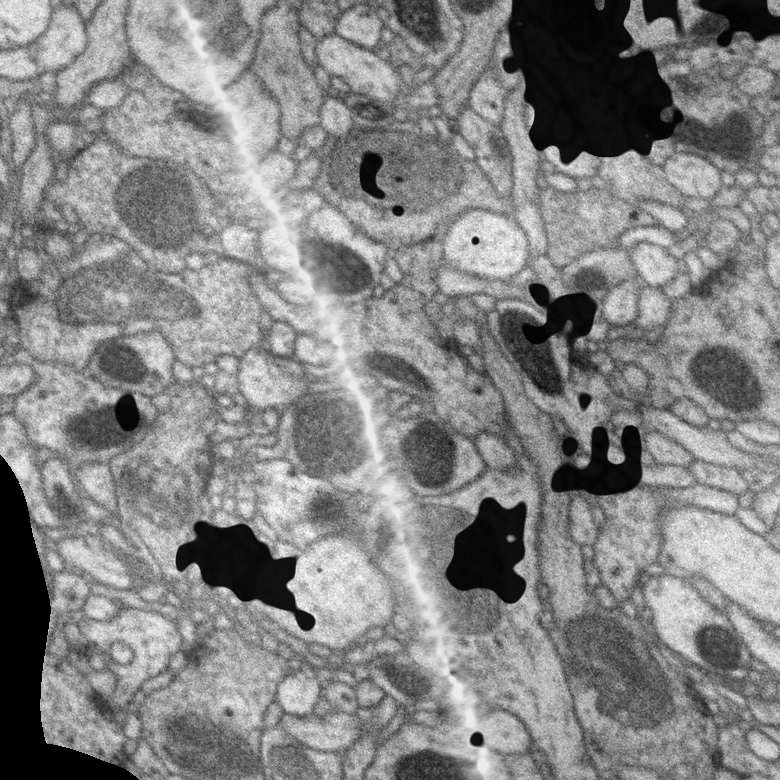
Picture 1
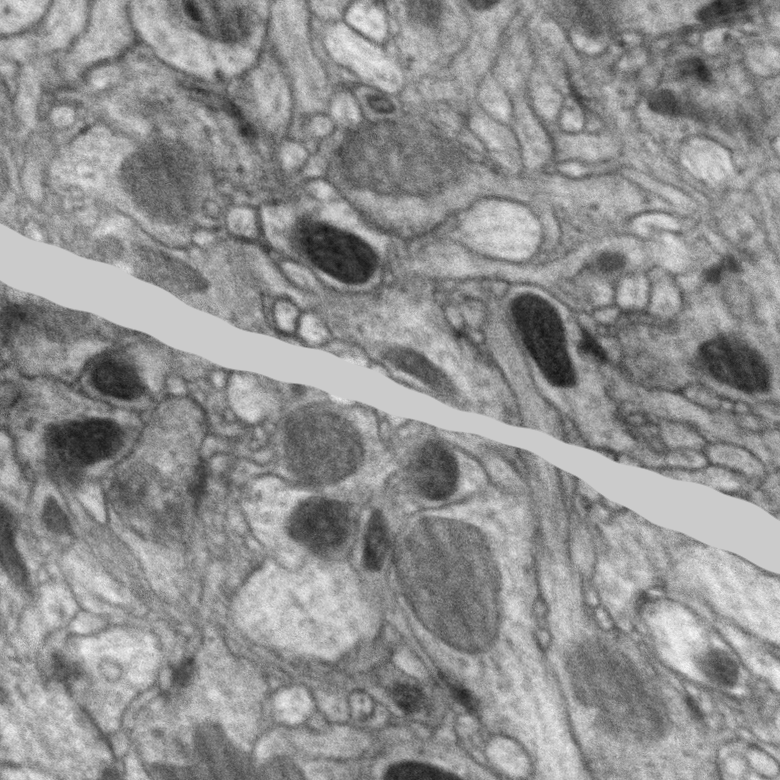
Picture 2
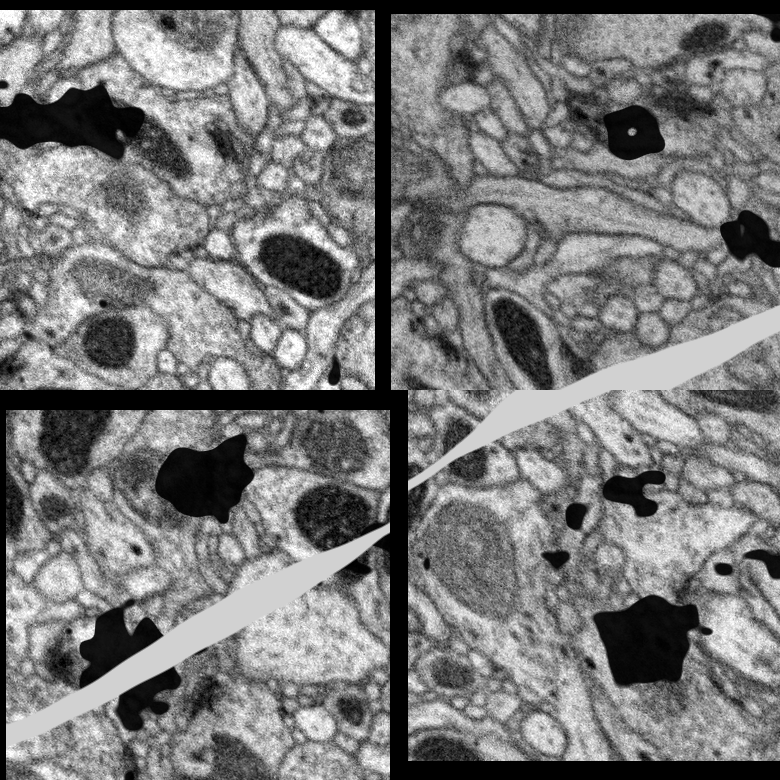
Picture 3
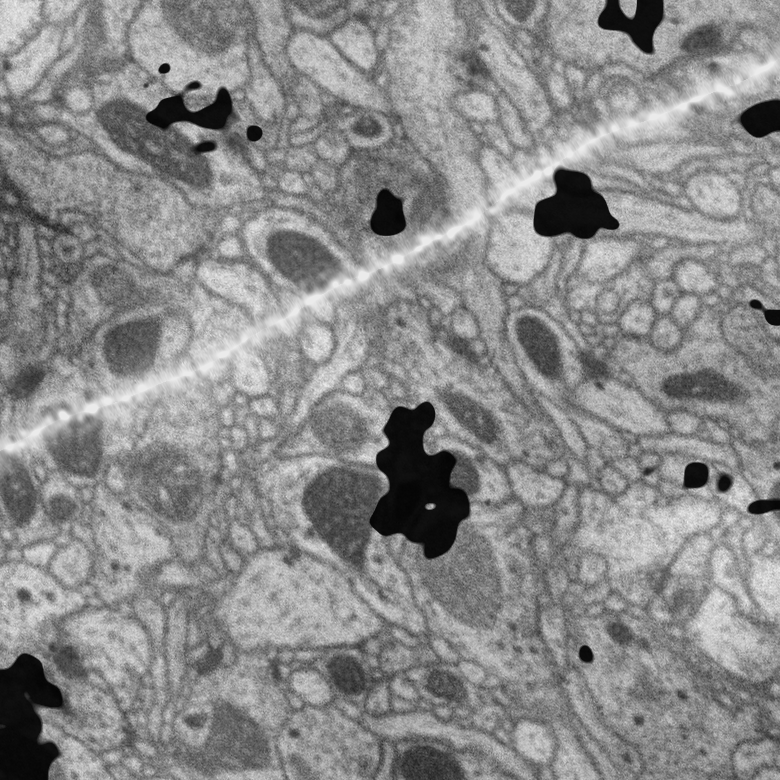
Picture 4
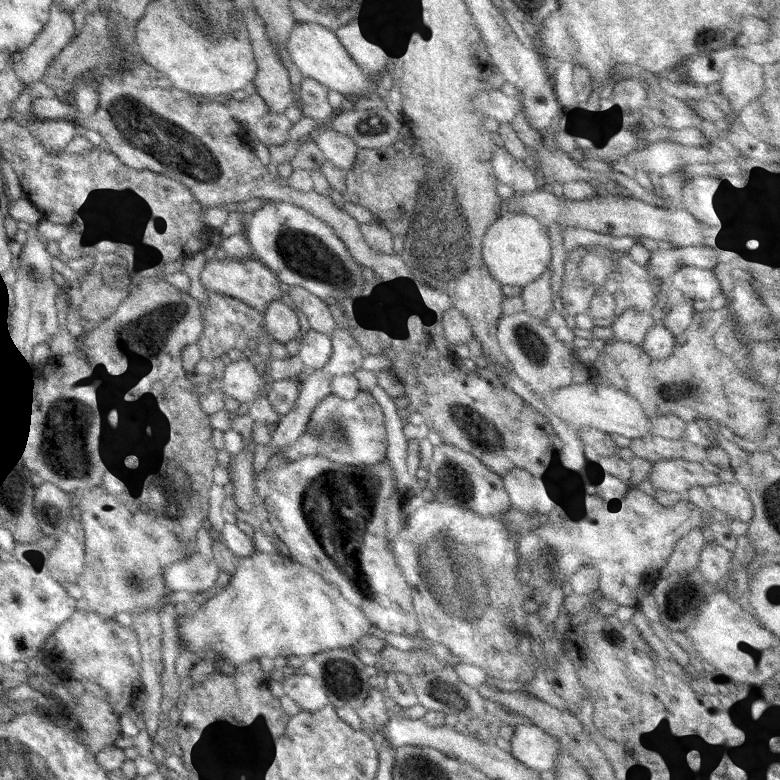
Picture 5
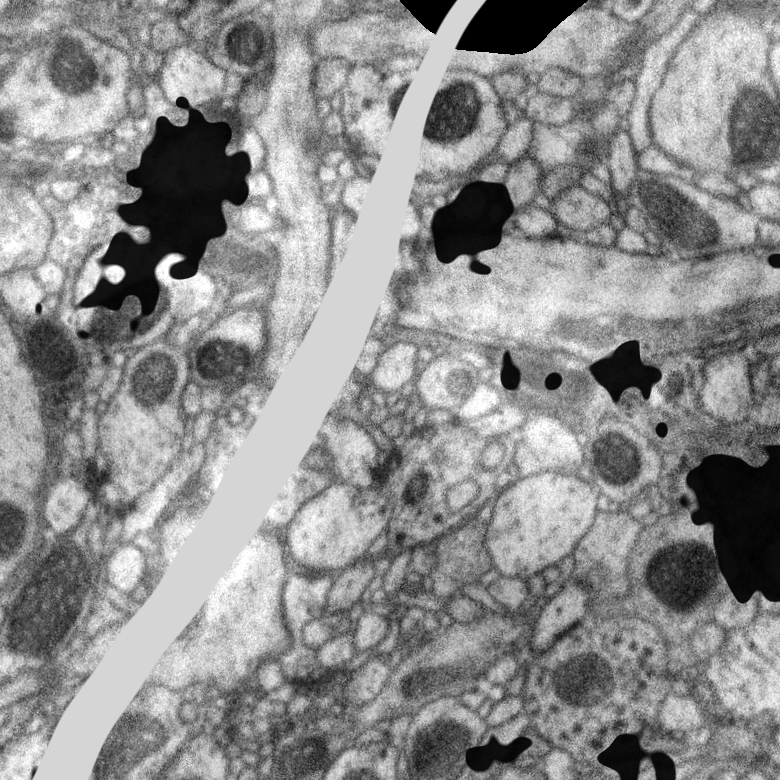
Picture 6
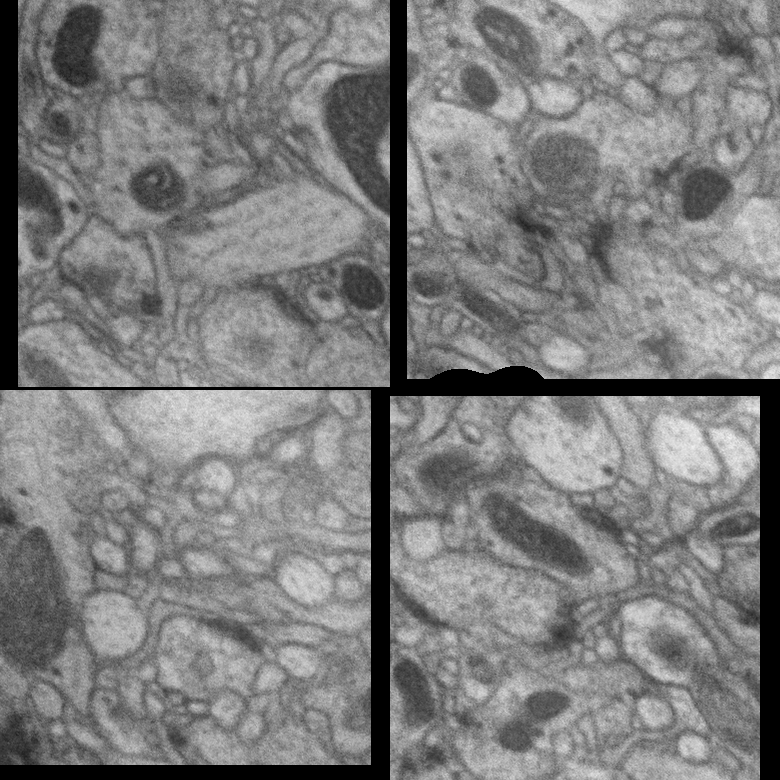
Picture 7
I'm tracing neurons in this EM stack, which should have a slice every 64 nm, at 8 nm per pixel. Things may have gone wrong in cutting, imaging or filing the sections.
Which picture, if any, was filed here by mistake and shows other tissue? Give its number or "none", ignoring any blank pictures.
6

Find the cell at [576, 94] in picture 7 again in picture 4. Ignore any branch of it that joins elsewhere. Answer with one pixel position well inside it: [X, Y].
[534, 490]

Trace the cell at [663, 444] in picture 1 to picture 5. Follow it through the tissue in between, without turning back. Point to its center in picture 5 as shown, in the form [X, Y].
[667, 475]

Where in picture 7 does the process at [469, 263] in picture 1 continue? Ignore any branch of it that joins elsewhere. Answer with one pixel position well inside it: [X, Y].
[114, 627]

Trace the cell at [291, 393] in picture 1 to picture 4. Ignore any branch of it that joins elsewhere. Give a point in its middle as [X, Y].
[250, 377]

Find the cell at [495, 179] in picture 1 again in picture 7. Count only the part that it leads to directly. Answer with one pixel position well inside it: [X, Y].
[111, 559]

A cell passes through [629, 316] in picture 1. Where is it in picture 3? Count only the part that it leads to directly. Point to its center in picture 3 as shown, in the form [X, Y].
[618, 316]

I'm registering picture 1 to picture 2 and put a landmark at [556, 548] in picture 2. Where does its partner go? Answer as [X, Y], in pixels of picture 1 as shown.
[556, 532]

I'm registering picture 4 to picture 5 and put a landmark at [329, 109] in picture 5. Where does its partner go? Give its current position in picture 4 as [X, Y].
[322, 112]

